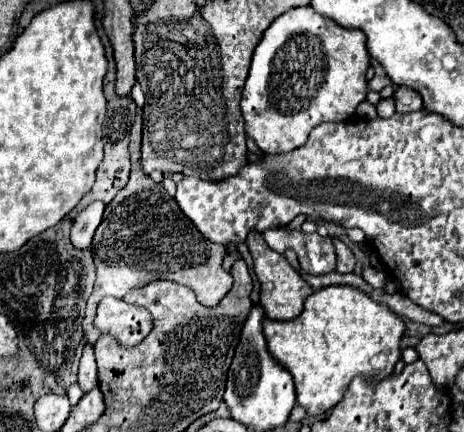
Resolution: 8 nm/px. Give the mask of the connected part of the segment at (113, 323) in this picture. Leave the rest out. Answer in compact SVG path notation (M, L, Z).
M105 298L97 308L95 326L103 334L111 334L121 340L123 346L133 348L151 332L153 316L149 316L147 308L127 304L119 298Z

